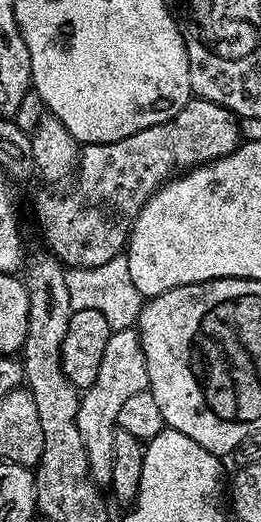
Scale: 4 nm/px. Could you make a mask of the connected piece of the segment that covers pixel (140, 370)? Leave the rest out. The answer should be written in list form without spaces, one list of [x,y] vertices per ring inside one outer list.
[[[128,327],[111,331],[104,357],[100,357],[96,381],[92,381],[92,385],[81,392],[76,413],[76,429],[80,429],[80,438],[84,440],[88,469],[95,483],[109,484],[112,477],[112,437],[118,425],[120,409],[135,393],[147,390],[149,385],[148,365],[144,361],[144,349],[137,330]]]

